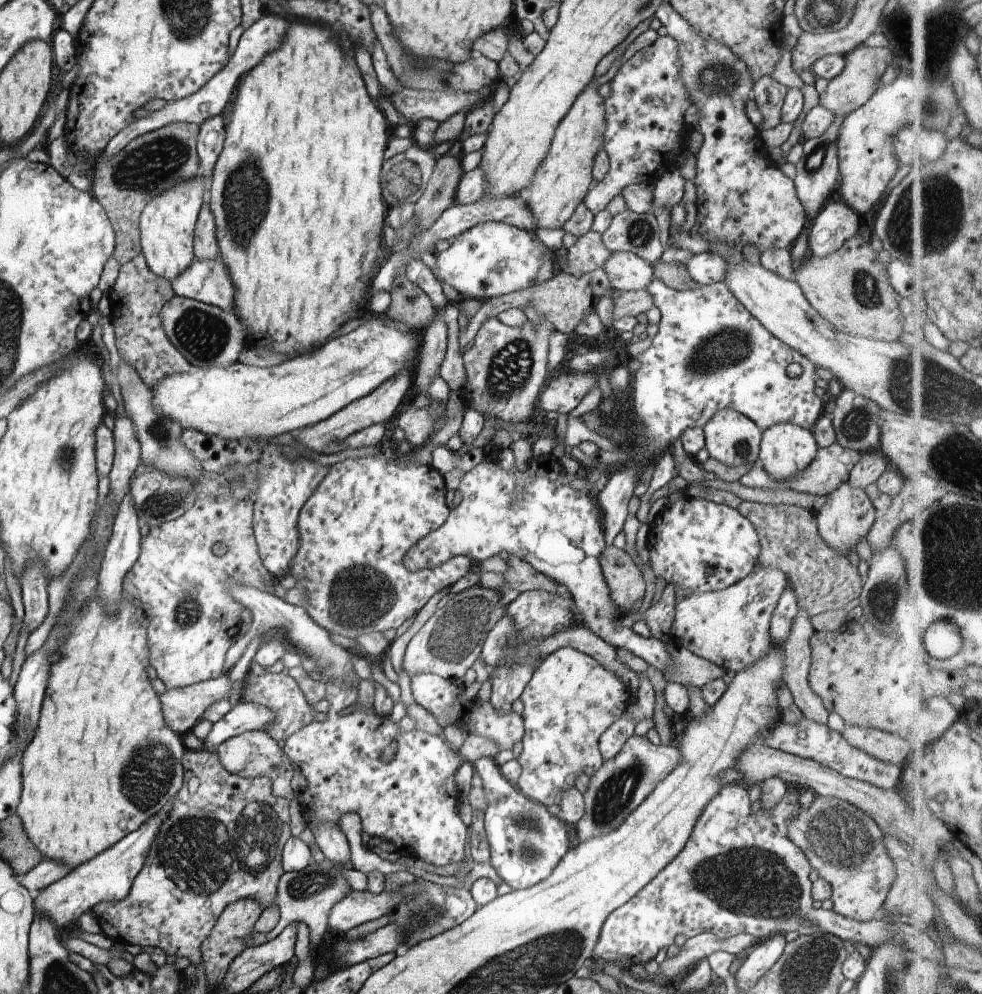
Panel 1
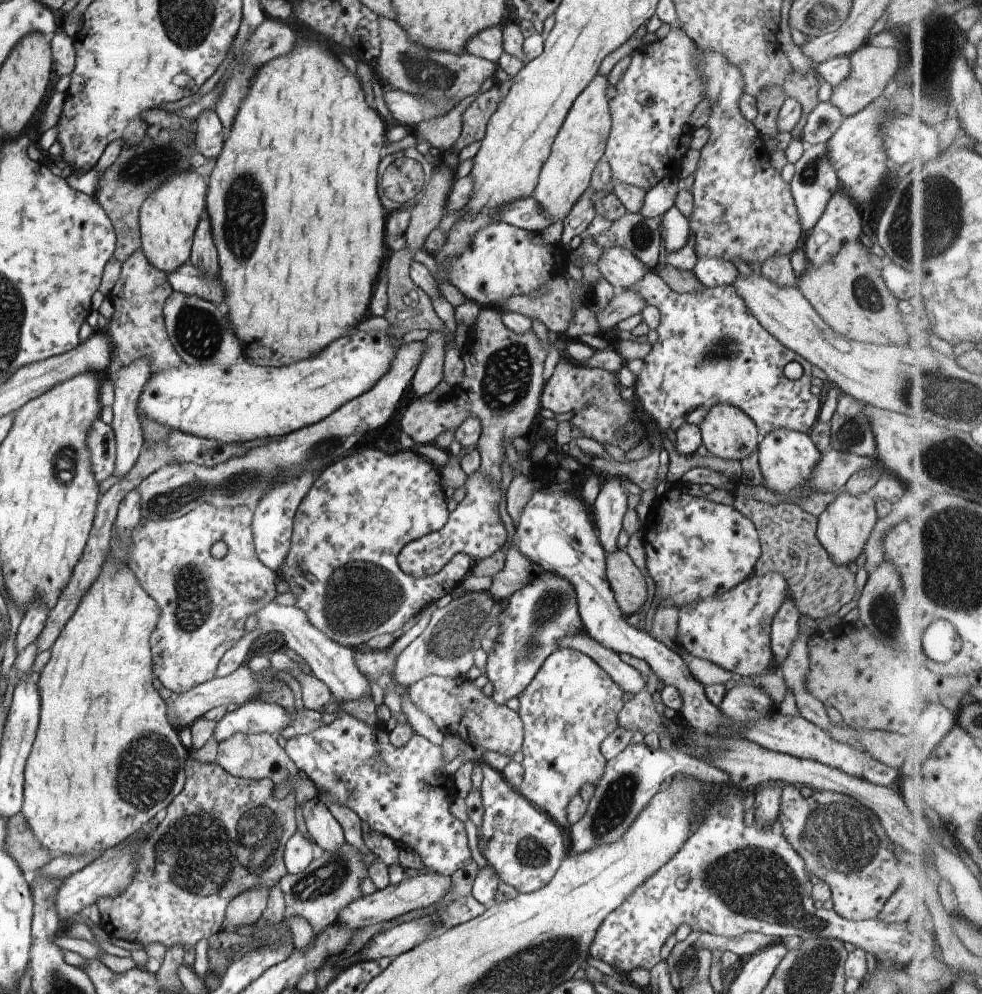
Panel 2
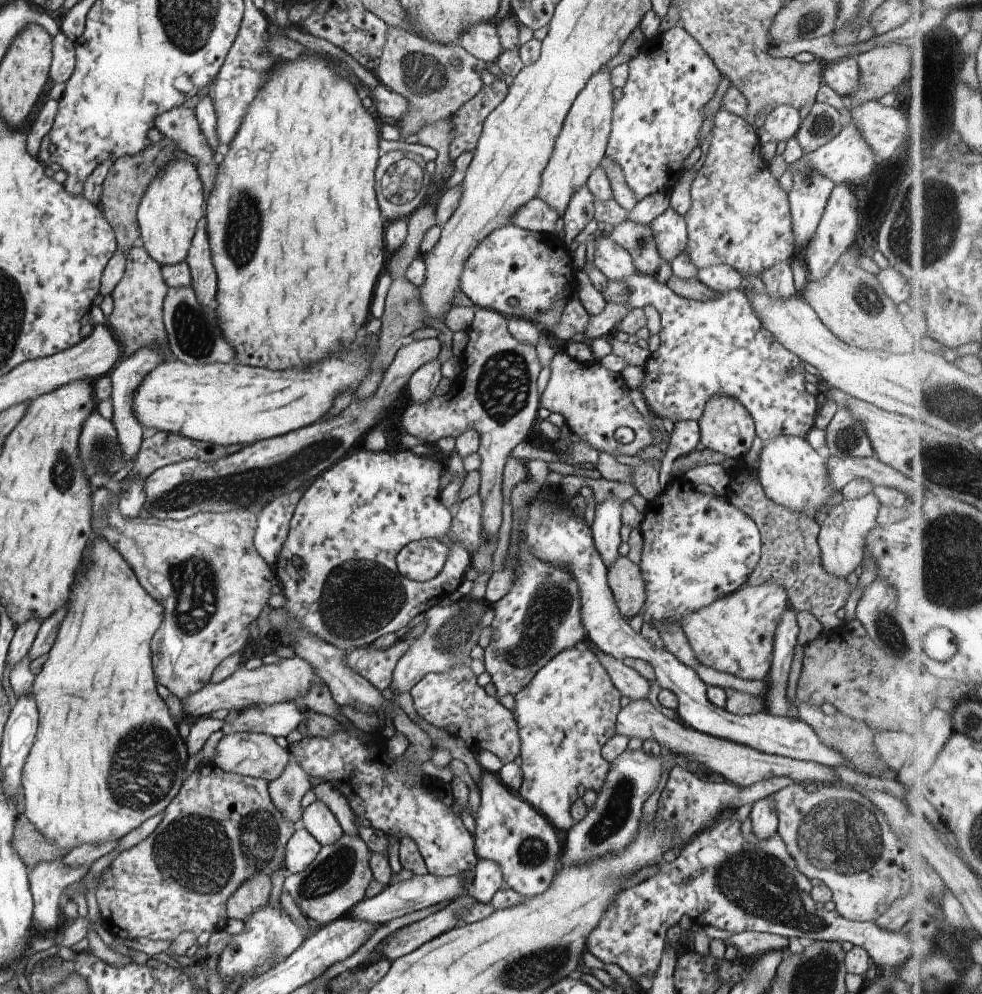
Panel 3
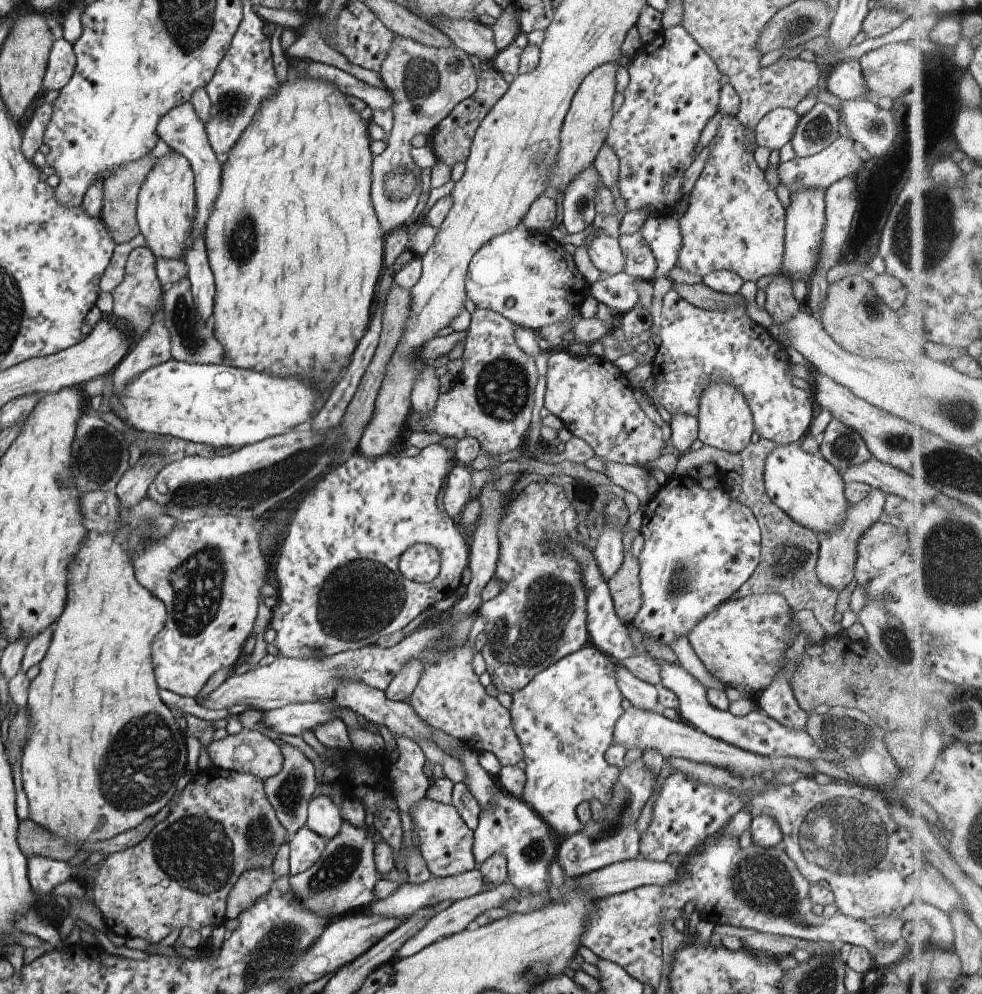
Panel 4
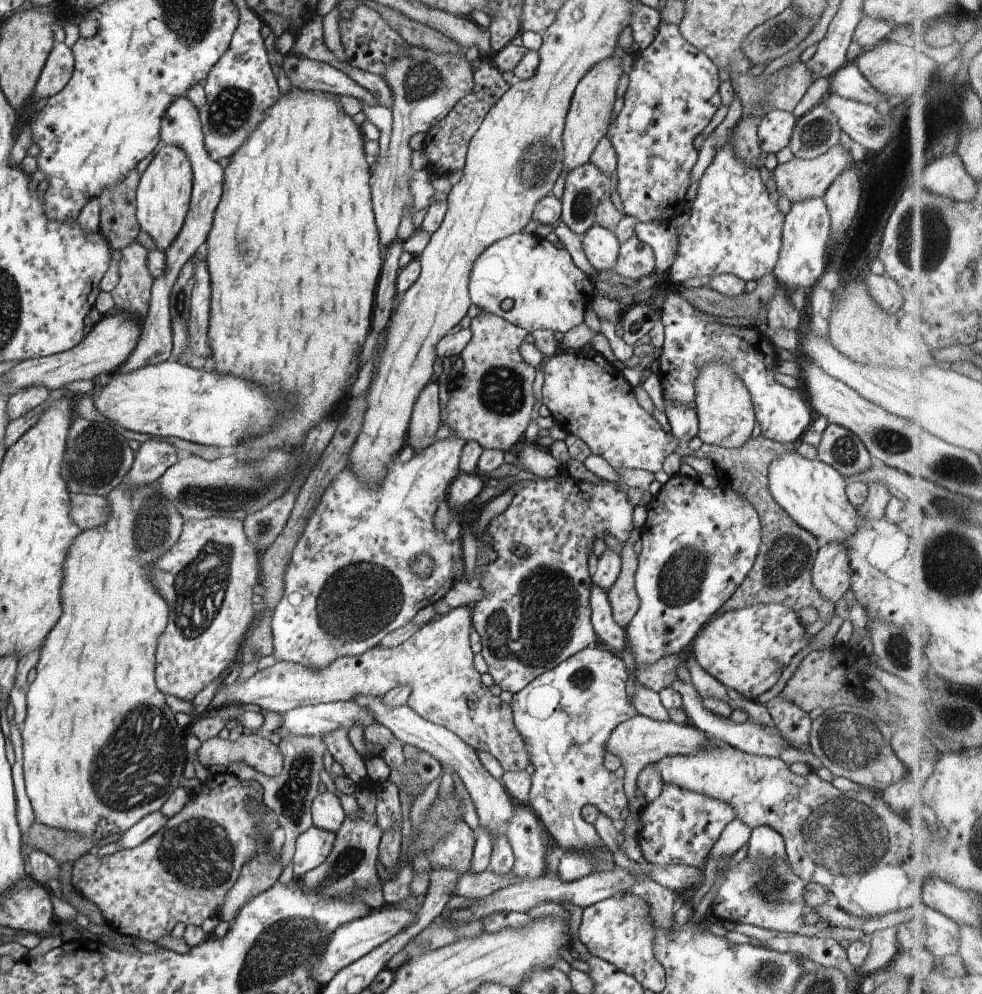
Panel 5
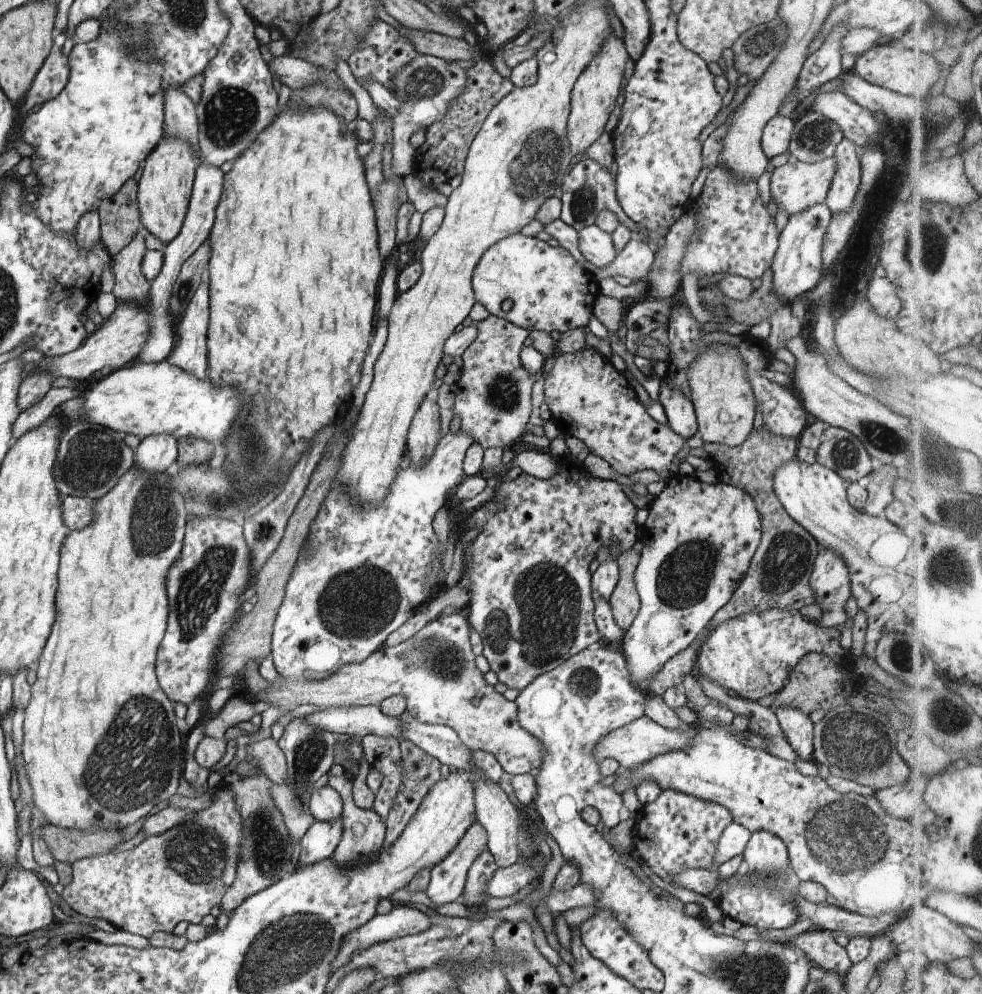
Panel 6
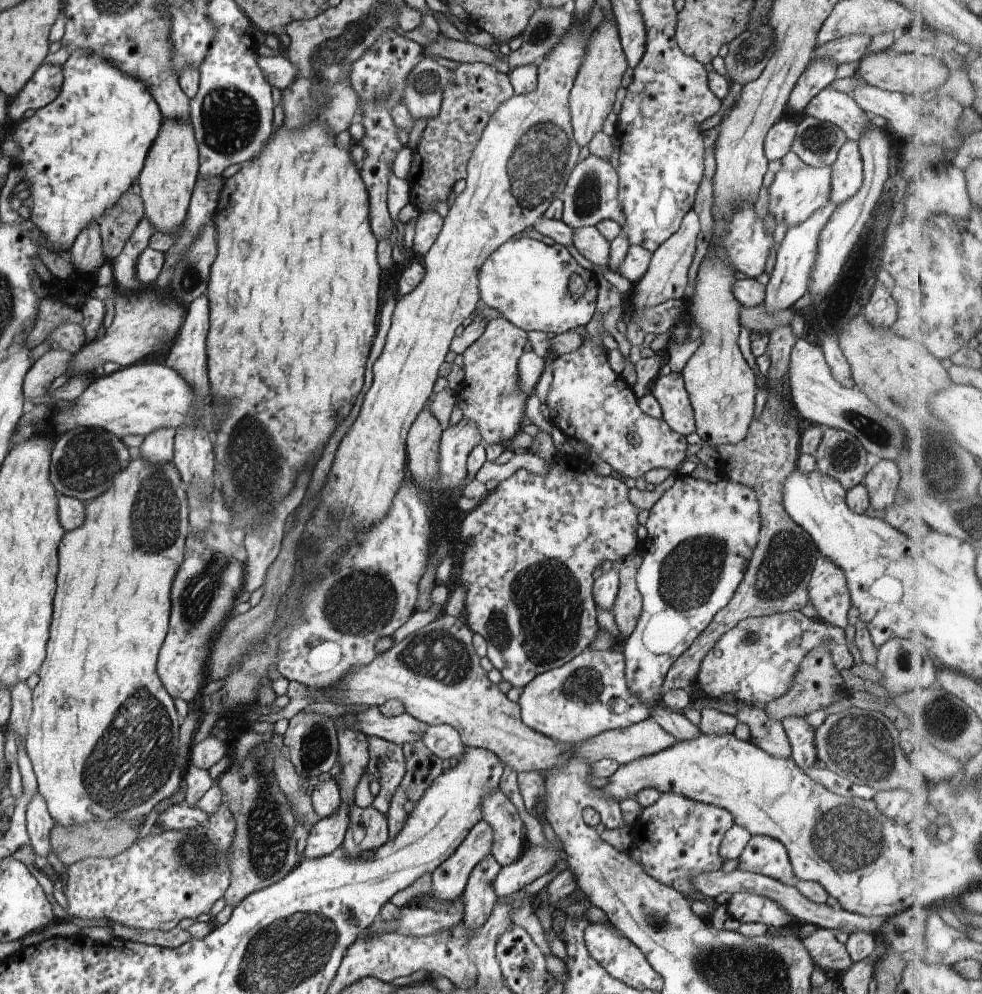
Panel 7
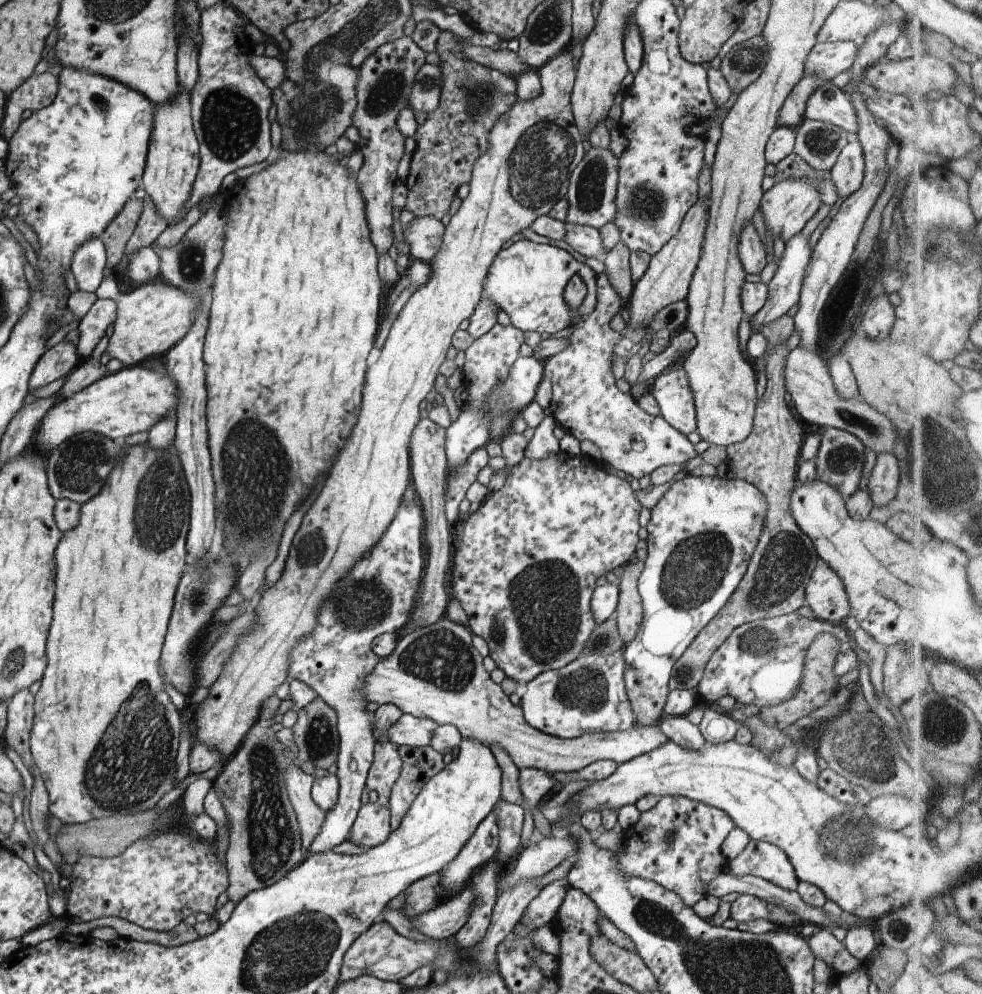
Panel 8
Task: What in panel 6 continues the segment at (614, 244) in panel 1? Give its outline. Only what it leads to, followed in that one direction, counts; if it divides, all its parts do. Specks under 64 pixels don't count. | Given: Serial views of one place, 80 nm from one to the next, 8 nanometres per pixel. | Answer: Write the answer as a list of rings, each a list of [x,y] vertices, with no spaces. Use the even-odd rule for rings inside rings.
[[[631,238],[622,252],[619,252],[602,272],[604,272],[604,276],[613,277],[618,274],[630,278],[632,282],[638,282],[647,278],[654,257],[655,250],[652,250],[648,244]]]

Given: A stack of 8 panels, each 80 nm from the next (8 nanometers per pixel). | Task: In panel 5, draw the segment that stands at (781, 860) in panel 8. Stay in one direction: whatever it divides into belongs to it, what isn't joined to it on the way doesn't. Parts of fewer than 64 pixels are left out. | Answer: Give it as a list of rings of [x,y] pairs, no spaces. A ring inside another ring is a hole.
[[[769,826],[753,828],[747,842],[747,858],[752,859],[784,859],[785,842],[782,836]]]

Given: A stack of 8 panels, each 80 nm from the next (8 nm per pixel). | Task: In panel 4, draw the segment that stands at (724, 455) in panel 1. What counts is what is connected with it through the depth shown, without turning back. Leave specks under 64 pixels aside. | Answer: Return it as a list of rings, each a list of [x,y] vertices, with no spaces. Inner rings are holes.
[[[714,379],[704,387],[699,398],[699,439],[704,445],[731,453],[740,452],[750,443],[755,426],[753,414],[744,393],[724,379]]]

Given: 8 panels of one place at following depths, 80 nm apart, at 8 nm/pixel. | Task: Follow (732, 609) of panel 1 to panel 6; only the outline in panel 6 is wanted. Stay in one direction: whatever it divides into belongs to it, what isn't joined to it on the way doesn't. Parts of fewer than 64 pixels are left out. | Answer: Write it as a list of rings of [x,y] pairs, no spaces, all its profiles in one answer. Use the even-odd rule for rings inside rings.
[[[798,607],[748,613],[715,628],[699,650],[695,673],[718,683],[727,691],[734,690],[738,697],[757,701],[780,692],[784,680],[789,678],[789,671],[810,651],[823,652],[841,665],[847,650],[841,646],[840,640],[840,630],[821,627],[807,619]]]

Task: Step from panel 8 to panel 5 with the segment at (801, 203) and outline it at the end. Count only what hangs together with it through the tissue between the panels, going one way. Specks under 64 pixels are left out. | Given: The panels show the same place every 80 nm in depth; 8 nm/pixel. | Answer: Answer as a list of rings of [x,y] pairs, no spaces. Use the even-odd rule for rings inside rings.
[[[838,142],[828,152],[816,158],[802,160],[794,157],[788,162],[779,164],[771,174],[779,195],[786,196],[794,204],[806,199],[822,199],[834,179],[852,162],[850,151],[843,149]]]

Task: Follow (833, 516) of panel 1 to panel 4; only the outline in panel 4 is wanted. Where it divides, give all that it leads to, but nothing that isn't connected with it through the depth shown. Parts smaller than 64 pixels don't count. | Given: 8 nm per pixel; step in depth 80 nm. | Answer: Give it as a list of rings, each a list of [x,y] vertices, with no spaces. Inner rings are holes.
[[[872,489],[866,498],[860,502],[850,505],[846,513],[845,522],[841,527],[833,529],[824,535],[820,535],[819,555],[815,568],[818,580],[828,588],[839,593],[843,588],[846,588],[855,578],[855,562],[857,559],[857,542],[861,534],[874,526],[875,522],[884,519],[884,506],[887,498],[887,493],[880,489]]]

